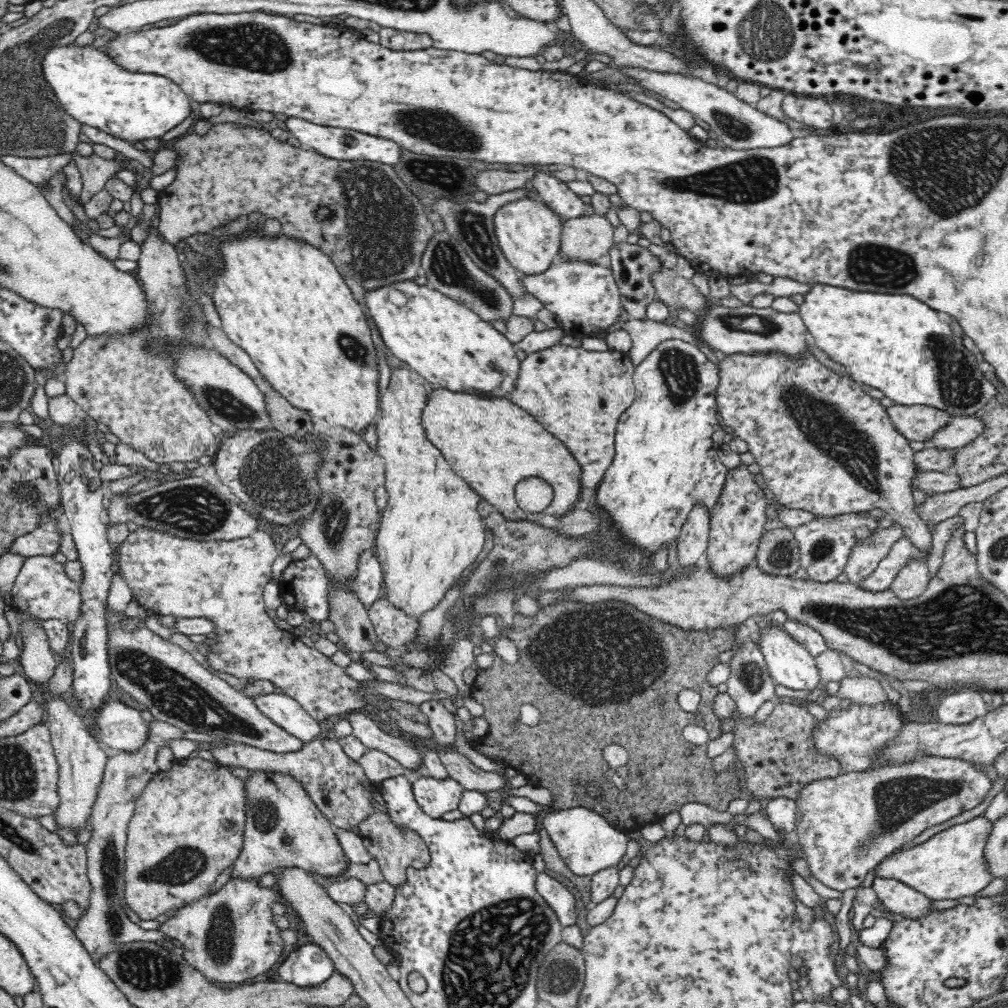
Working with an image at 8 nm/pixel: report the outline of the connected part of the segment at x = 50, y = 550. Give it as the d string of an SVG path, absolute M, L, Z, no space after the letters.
M54 518L46 519L38 528L19 536L12 545L9 552L20 556L49 556L58 552L58 538L61 531L56 525Z

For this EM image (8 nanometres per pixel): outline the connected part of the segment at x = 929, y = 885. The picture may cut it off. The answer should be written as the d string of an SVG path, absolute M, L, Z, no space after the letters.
M979 816L966 823L955 824L928 840L911 847L898 849L880 862L872 874L873 879L896 879L906 886L934 900L954 900L972 896L992 882L988 873L984 846L992 830L992 821Z

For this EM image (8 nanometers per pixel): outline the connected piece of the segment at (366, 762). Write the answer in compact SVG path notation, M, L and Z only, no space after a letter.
M369 749L358 761L366 780L375 783L404 774L404 766L394 757L378 749Z

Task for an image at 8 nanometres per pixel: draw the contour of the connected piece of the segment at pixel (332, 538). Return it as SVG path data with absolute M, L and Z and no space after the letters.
M206 320L206 334L207 337L214 343L214 347L218 352L221 352L224 356L228 357L228 360L238 368L241 368L254 382L258 385L258 388L264 393L267 409L272 422L272 427L279 430L281 434L290 436L295 440L301 442L301 444L308 444L310 440L319 440L315 443L317 450L319 450L319 458L321 462L315 471L316 481L318 481L318 487L320 488L320 500L318 505L308 517L299 521L299 528L297 529L298 537L301 539L301 543L305 544L310 554L314 556L321 565L321 568L325 571L328 577L328 620L334 624L334 632L339 637L339 642L336 646L343 652L364 652L365 650L372 650L372 646L378 642L376 638L376 631L372 626L371 618L368 614L368 607L362 604L362 601L358 598L355 590L351 588L353 580L358 577L358 568L360 568L360 560L362 553L368 549L374 549L375 540L377 537L379 522L381 519L381 511L377 506L376 491L379 487L385 485L385 463L382 457L377 452L374 452L372 448L367 444L364 436L360 436L357 433L351 432L350 429L339 427L338 425L328 424L324 419L312 415L309 412L302 411L294 408L290 405L286 399L274 390L274 387L264 379L264 376L258 372L258 369L254 364L250 355L242 350L237 344L234 344L230 337L224 332L223 327L215 327Z

